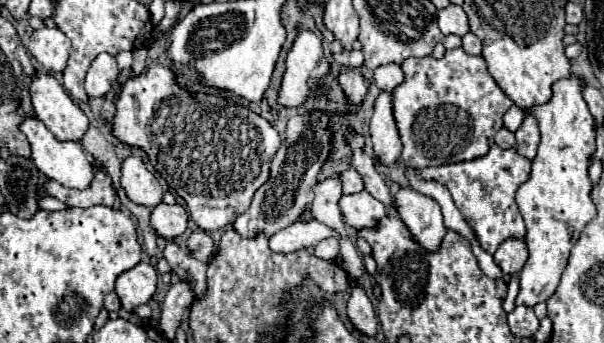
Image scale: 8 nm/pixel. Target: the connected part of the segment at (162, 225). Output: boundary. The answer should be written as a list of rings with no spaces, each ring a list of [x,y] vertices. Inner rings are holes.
[[[159,203],[153,211],[151,211],[151,229],[155,231],[155,235],[173,241],[175,237],[183,235],[187,229],[187,211],[181,205],[167,205],[167,203]]]

